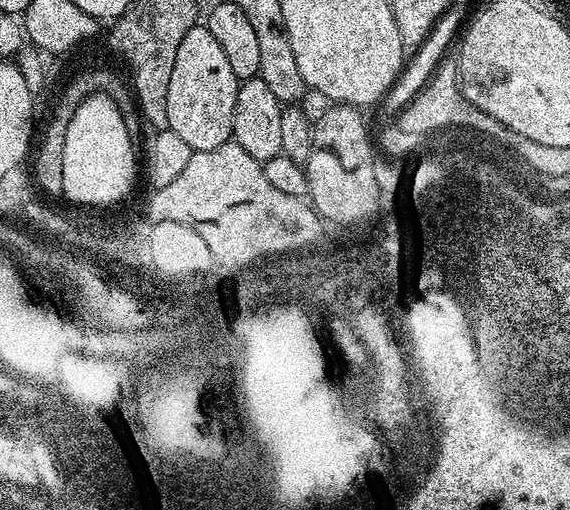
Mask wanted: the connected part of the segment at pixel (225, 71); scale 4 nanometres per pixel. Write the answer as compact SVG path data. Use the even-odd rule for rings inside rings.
M199 22L194 28L187 30L187 34L183 34L183 42L179 42L179 50L175 50L175 67L171 70L171 82L167 86L167 122L169 123L169 129L175 134L179 134L179 138L183 138L183 142L187 142L187 146L191 146L194 152L215 150L215 146L223 146L230 143L233 134L233 115L235 114L235 98L237 97L238 83L235 70L231 70L231 65L228 64L227 58L223 55L219 42L215 42L215 38L208 26Z

